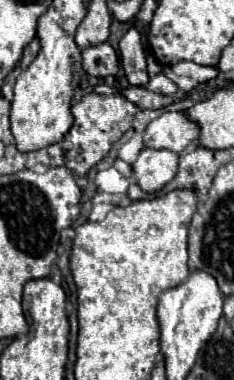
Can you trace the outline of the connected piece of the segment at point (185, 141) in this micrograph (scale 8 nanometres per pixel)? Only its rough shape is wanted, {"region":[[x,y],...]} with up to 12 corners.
{"region":[[165,112],[143,132],[143,146],[181,152],[199,138],[183,112]]}

